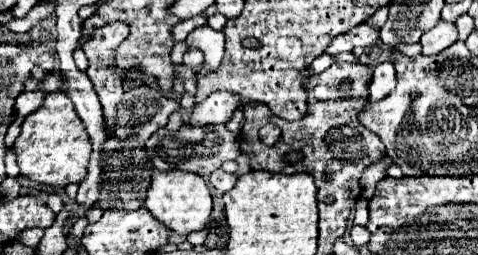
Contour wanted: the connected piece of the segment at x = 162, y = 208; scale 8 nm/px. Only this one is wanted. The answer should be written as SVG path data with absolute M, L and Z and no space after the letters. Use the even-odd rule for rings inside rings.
M170 170L170 172L154 172L150 188L146 192L144 206L170 230L178 234L190 234L194 230L202 230L210 222L212 212L212 196L206 180L200 174Z

